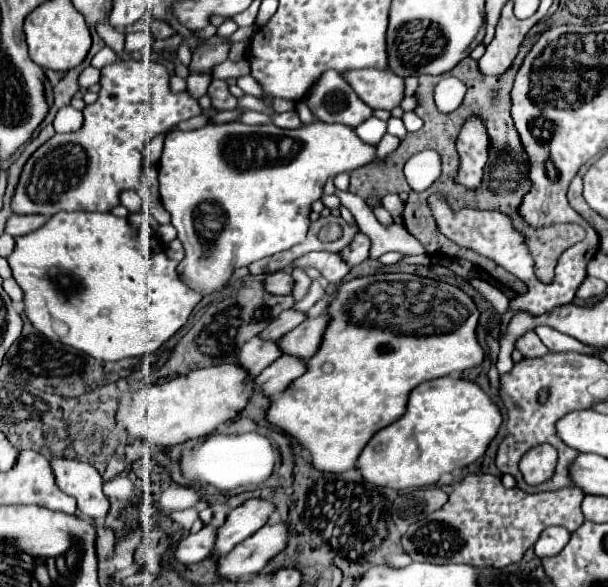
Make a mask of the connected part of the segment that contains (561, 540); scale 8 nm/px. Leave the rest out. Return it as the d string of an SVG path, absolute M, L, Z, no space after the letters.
M550 526L540 534L538 542L534 544L534 552L540 558L556 556L568 544L568 540L570 540L570 532L566 532L566 528Z

